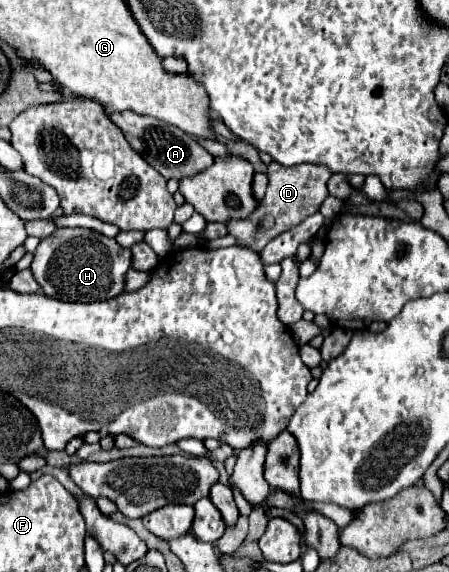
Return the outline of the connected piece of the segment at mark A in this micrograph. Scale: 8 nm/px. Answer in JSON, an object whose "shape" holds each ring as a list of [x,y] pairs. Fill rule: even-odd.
{"shape":[[[120,112],[120,114],[112,114],[110,116],[112,122],[124,132],[126,140],[148,160],[150,166],[154,166],[166,180],[174,178],[174,180],[182,180],[184,176],[196,176],[198,172],[204,172],[212,162],[214,156],[210,160],[210,154],[186,132],[182,132],[180,128],[166,124],[158,118],[152,116],[142,116],[136,112]],[[158,126],[160,126],[160,138],[158,138]]]}

